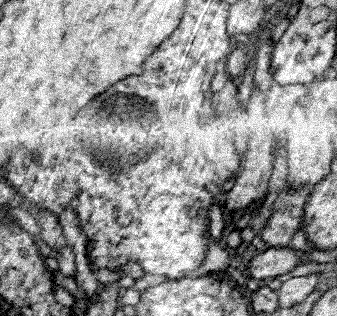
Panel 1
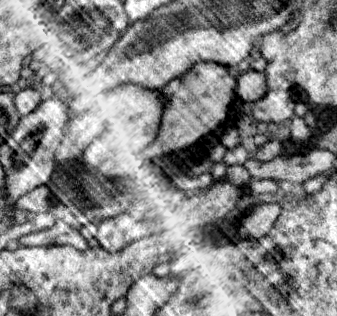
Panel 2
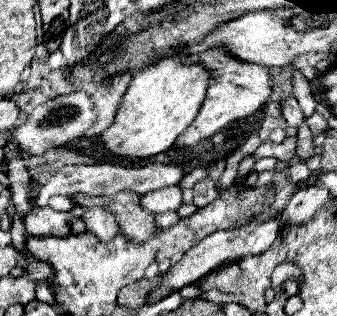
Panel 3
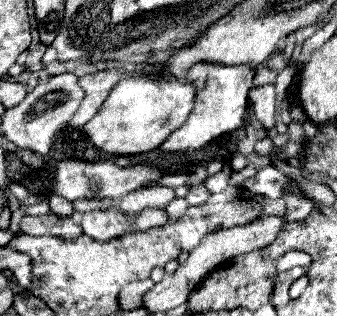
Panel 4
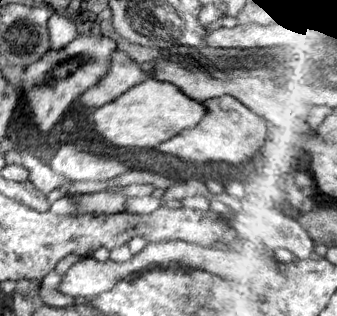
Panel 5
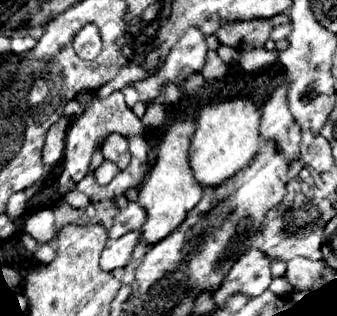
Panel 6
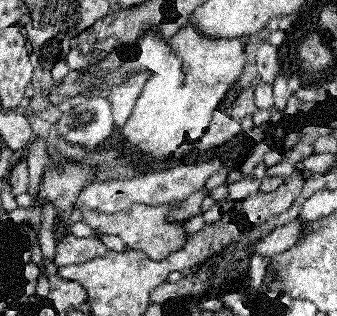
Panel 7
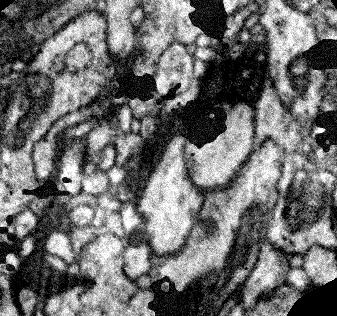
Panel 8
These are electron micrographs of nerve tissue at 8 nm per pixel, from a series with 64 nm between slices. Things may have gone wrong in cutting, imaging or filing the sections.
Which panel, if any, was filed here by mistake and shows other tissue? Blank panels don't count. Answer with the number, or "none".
1

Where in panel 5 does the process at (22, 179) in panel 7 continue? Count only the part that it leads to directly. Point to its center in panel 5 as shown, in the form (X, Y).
(4, 101)

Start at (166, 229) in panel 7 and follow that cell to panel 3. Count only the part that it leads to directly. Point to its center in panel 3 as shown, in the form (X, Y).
(133, 220)

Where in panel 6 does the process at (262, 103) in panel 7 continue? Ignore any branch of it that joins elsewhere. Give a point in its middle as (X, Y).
(116, 253)

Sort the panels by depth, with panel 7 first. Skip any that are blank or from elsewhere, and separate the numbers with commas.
7, 3, 4, 5, 2, 8, 6

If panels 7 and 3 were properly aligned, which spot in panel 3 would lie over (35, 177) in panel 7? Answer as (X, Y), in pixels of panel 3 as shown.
(11, 155)

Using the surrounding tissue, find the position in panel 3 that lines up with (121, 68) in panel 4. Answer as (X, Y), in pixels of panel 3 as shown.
(122, 82)

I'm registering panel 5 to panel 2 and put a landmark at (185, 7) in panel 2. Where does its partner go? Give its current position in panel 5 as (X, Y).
(255, 59)

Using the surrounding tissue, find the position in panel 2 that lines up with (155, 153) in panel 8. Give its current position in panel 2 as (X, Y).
(169, 163)

